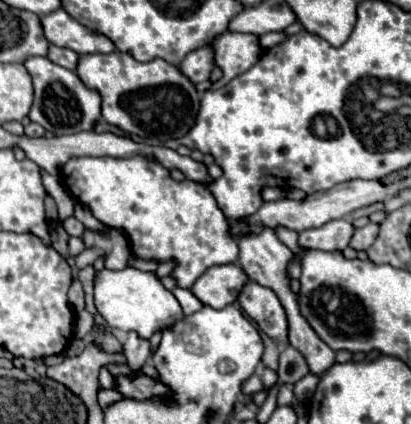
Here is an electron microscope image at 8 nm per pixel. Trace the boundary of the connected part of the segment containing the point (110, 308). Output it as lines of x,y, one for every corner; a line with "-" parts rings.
132,266
122,270
98,270
94,274
94,304
98,314
112,330
136,332
144,340
156,332
170,330
178,320
184,318
178,300
170,290
164,288
156,272
142,272

